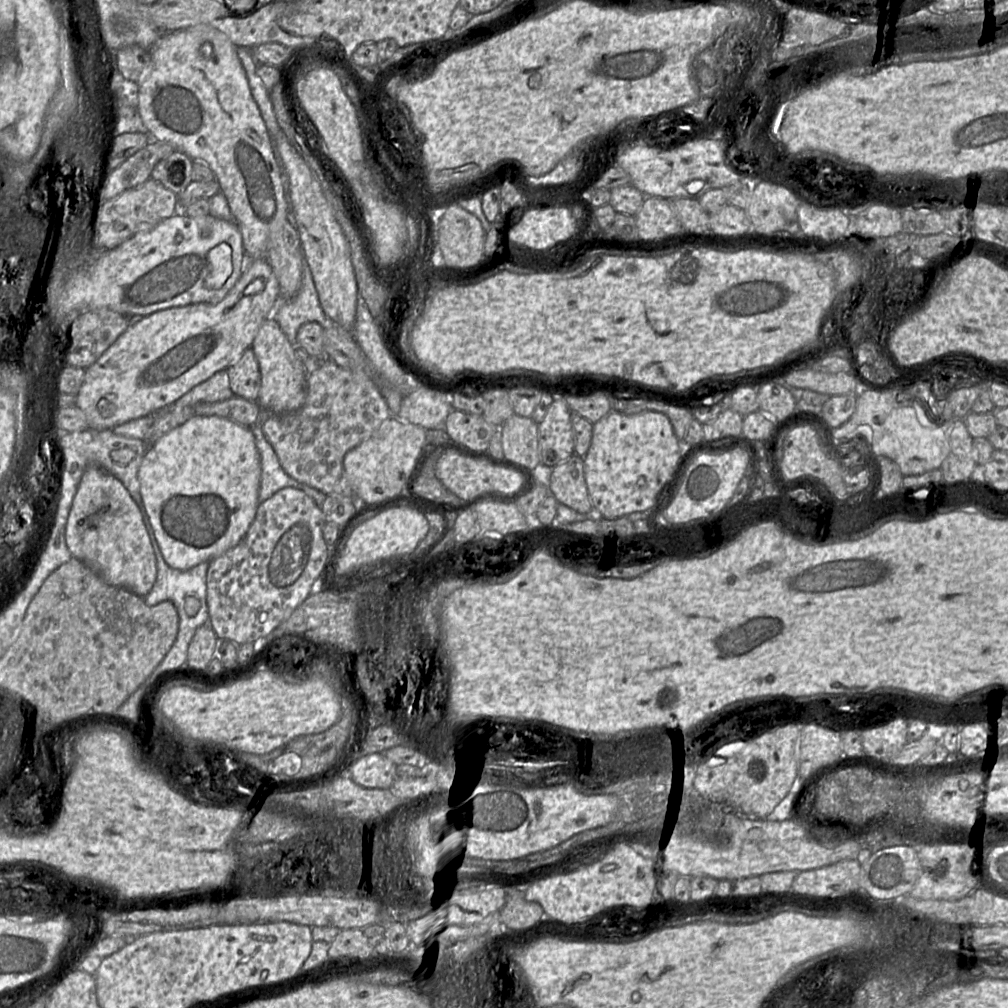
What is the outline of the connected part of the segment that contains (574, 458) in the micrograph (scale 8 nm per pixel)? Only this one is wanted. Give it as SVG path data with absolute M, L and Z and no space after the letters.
M573 454L550 472L549 492L558 503L583 515L594 515L584 477L583 457Z

